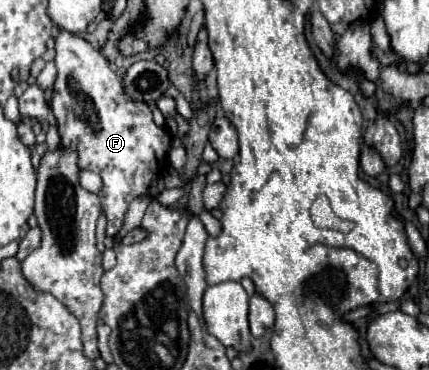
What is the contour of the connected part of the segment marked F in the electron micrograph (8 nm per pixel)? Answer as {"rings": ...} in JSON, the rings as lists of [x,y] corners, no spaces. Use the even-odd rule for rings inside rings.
{"rings":[[[59,31],[55,41],[57,79],[51,111],[59,127],[61,147],[77,153],[77,165],[81,169],[101,175],[103,187],[99,199],[107,217],[105,235],[115,237],[129,203],[139,195],[147,195],[151,181],[159,173],[165,175],[171,133],[155,125],[149,105],[131,103],[125,97],[121,79],[99,49],[93,49],[91,43],[67,31]]]}

